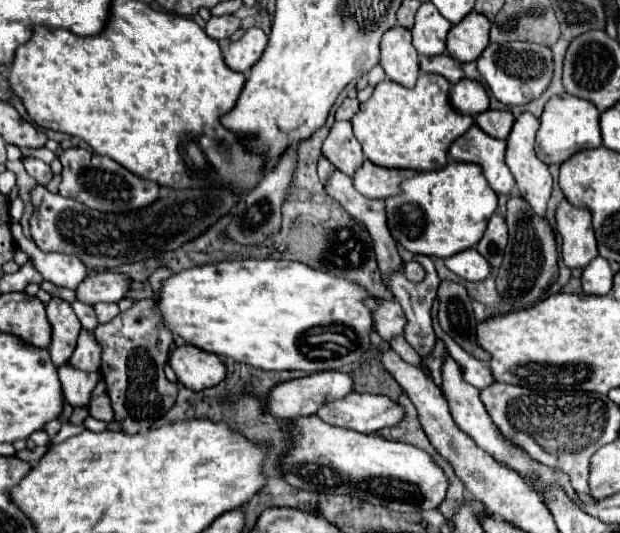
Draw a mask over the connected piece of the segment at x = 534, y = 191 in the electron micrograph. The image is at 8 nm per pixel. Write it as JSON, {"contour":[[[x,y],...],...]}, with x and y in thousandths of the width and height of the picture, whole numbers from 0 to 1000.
{"contour":[[[840,210],[834,218],[834,225],[827,229],[827,240],[824,240],[824,251],[818,255],[818,289],[815,289],[815,300],[818,300],[818,311],[821,319],[827,323],[831,330],[831,341],[834,341],[834,364],[844,368],[863,394],[863,402],[869,405],[879,405],[879,386],[882,386],[882,375],[889,368],[889,326],[882,319],[882,308],[876,308],[866,293],[863,293],[863,281],[860,281],[860,270],[863,270],[863,251],[869,244],[869,221],[863,221],[856,210]]]}

